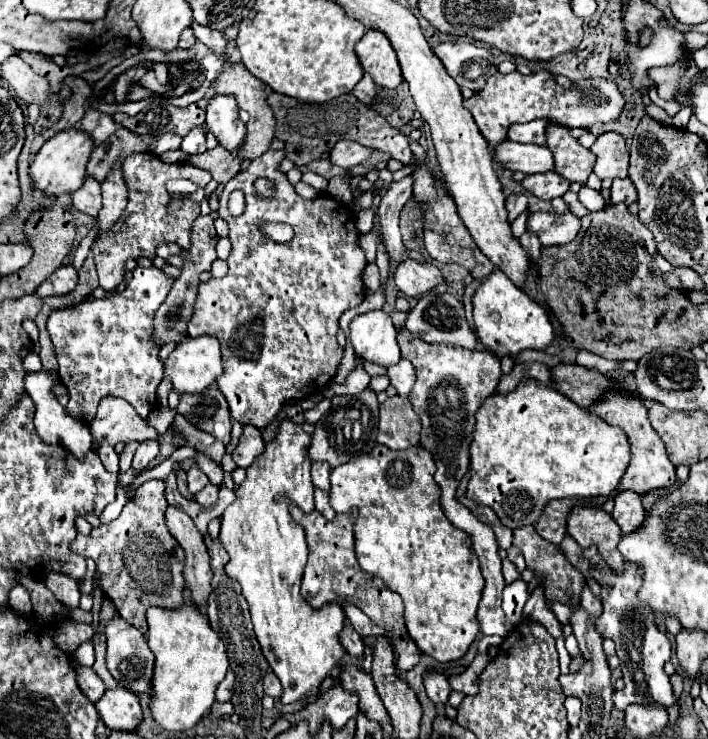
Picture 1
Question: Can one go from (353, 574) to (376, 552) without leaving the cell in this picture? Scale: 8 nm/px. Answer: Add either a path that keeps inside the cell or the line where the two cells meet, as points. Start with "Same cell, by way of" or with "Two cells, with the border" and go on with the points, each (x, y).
Two cells, with the border (356, 519), (354, 524), (355, 553), (360, 568), (376, 575), (390, 590), (394, 591)

